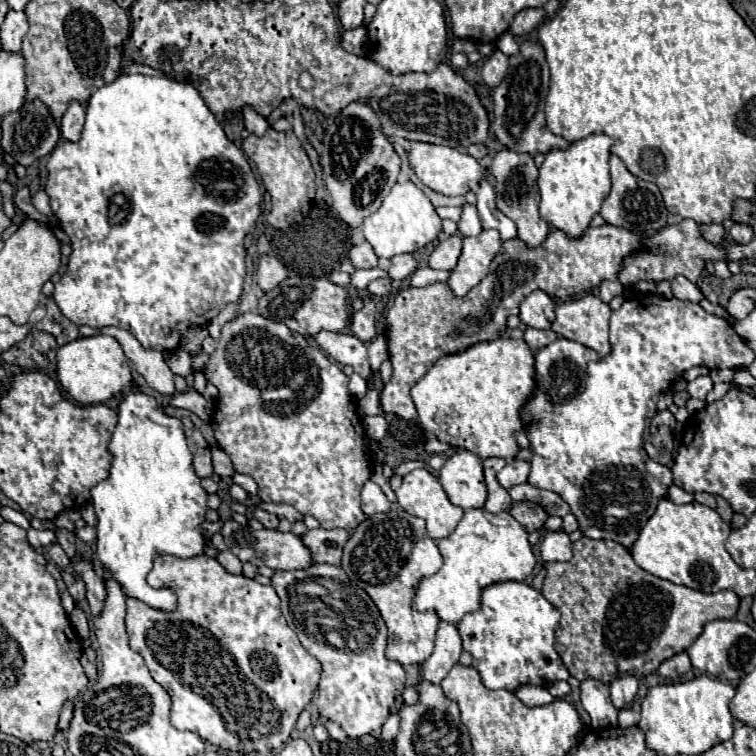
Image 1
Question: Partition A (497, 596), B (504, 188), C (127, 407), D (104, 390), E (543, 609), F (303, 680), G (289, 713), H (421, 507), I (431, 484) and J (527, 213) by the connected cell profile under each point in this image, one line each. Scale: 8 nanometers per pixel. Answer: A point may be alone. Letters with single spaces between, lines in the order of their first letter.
A E
B J
C
D
F G
H I

